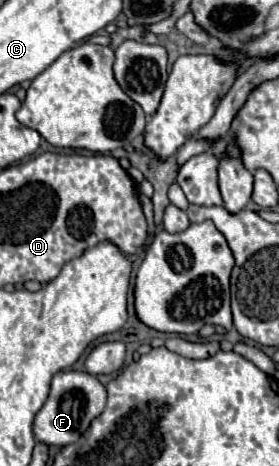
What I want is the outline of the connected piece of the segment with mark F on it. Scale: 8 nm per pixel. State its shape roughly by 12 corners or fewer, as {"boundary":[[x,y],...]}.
{"boundary":[[85,371],[53,375],[33,433],[47,445],[79,441],[107,391]]}

